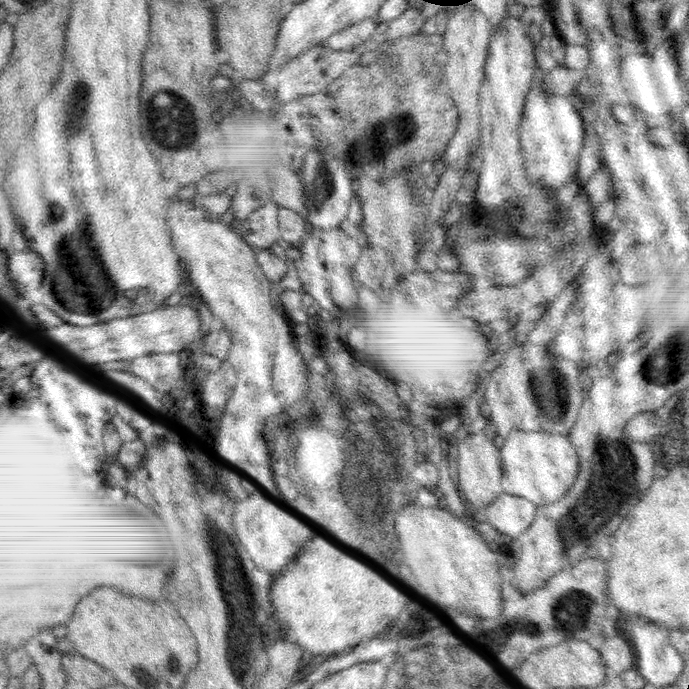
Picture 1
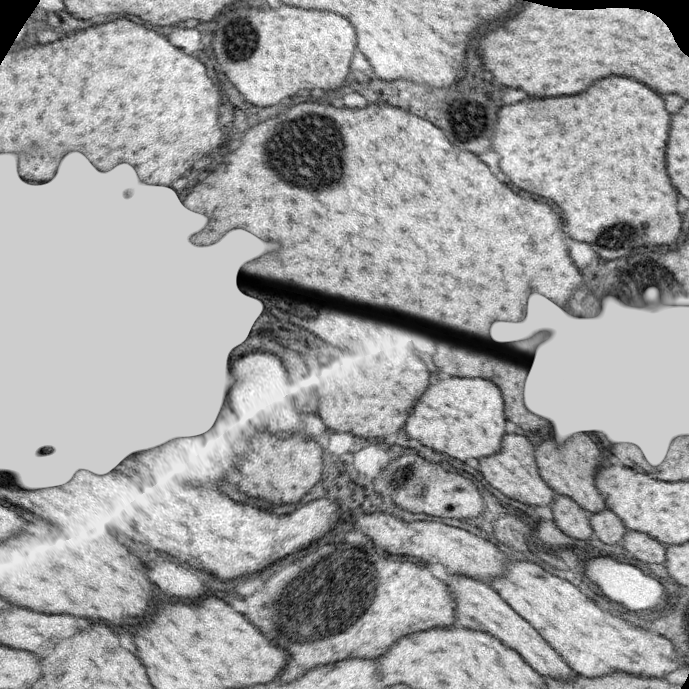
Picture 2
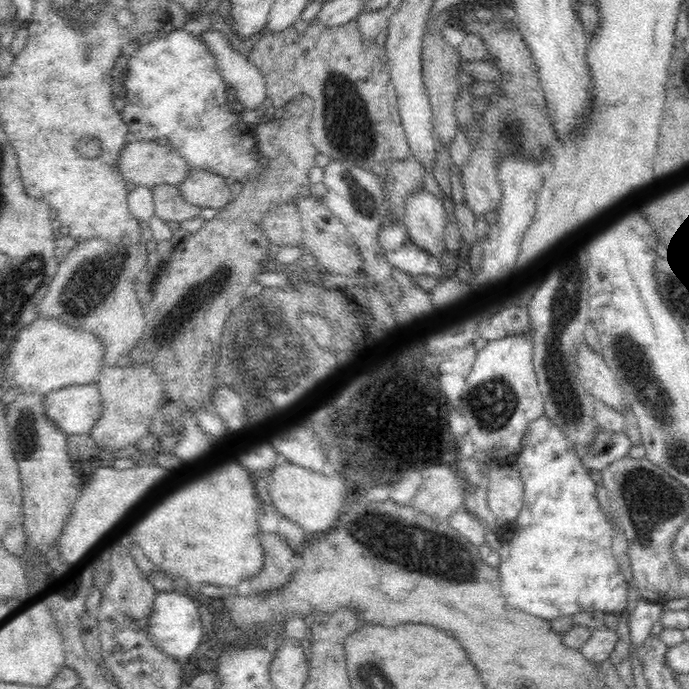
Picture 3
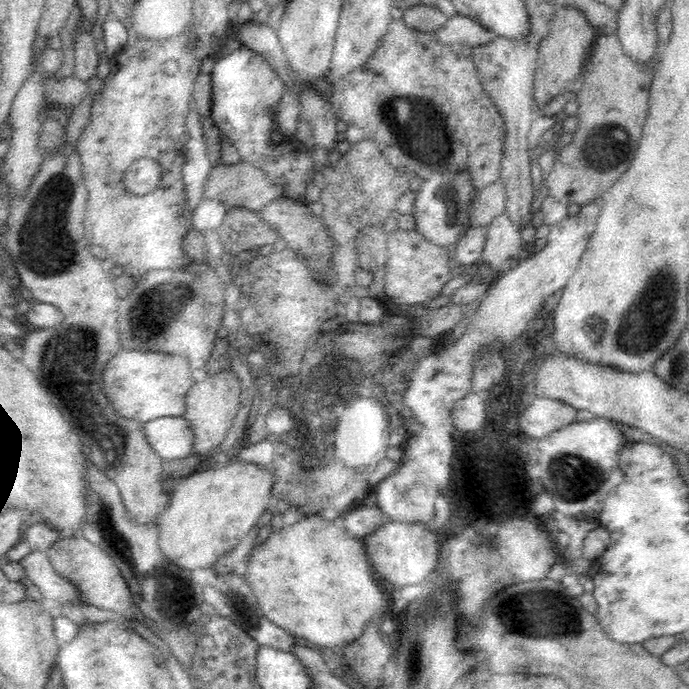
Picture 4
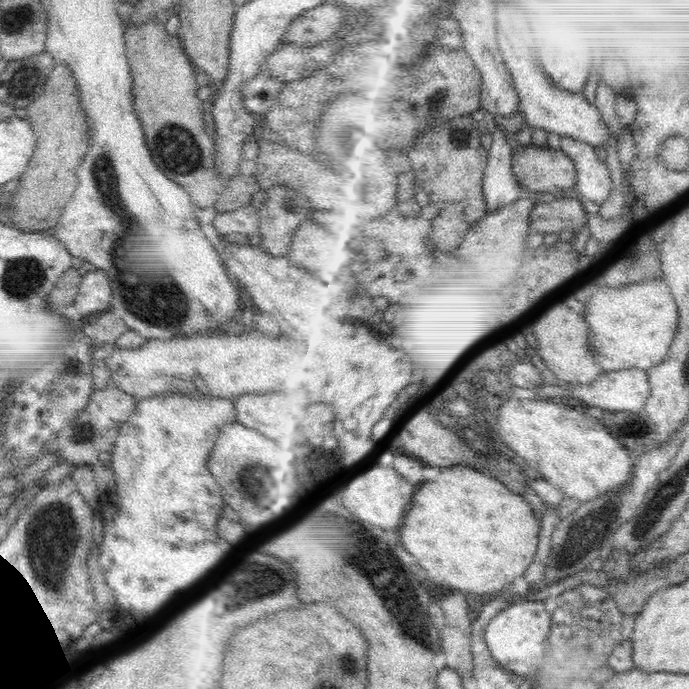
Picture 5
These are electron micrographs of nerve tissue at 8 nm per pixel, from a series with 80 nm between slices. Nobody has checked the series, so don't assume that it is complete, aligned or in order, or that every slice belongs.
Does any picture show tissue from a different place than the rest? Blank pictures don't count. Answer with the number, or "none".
2

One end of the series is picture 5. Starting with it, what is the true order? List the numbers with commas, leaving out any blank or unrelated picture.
5, 1, 4, 3

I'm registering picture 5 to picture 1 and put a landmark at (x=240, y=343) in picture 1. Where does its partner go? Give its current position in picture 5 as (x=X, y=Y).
(x=323, y=381)

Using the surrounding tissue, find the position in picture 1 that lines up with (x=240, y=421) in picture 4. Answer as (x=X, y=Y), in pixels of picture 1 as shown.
(x=454, y=483)

